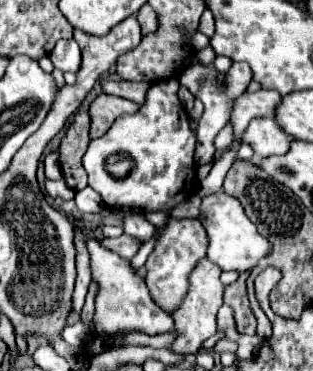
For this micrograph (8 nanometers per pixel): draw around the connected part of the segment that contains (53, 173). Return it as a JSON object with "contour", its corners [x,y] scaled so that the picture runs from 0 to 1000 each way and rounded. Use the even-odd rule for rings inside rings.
{"contour":[[[179,407],[179,412],[160,412],[160,418],[147,423],[141,445],[147,445],[147,477],[153,477],[153,482],[173,482],[173,488],[198,482],[198,466],[192,466],[192,434],[185,434],[185,407]]]}

